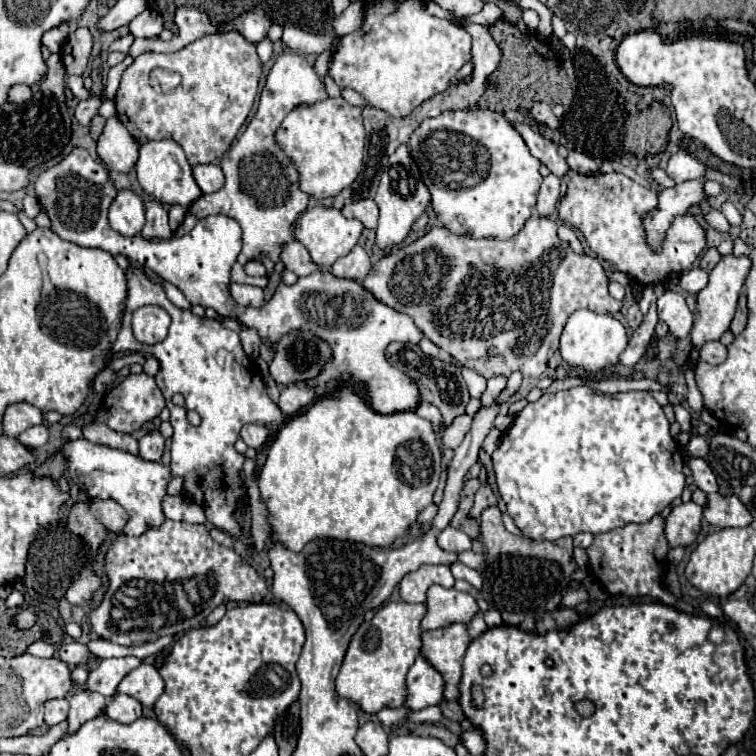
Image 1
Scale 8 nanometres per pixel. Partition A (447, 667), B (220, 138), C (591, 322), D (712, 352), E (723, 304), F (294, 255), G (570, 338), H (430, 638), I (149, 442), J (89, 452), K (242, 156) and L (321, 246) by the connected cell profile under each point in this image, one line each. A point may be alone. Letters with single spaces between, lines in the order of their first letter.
A H
B
C G
D
E
F
I
J
K
L

